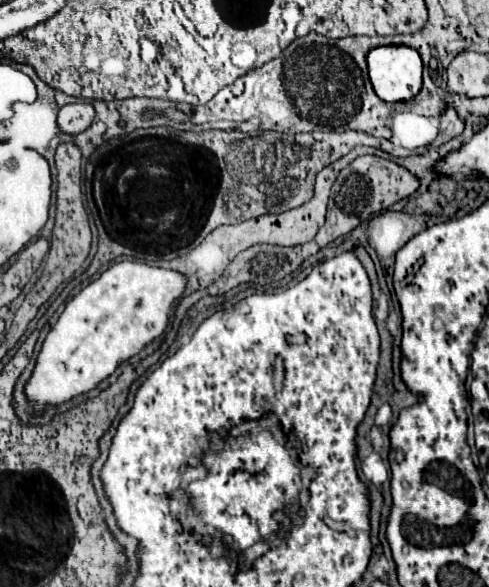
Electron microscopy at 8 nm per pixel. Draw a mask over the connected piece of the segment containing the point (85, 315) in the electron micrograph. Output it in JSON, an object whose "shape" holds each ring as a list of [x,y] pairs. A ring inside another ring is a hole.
{"shape":[[[122,261],[106,269],[96,281],[84,287],[64,309],[48,333],[26,395],[34,413],[46,405],[60,405],[74,395],[92,391],[102,379],[114,373],[120,361],[136,355],[142,347],[164,333],[168,313],[184,293],[184,275],[150,267],[136,261]]]}

